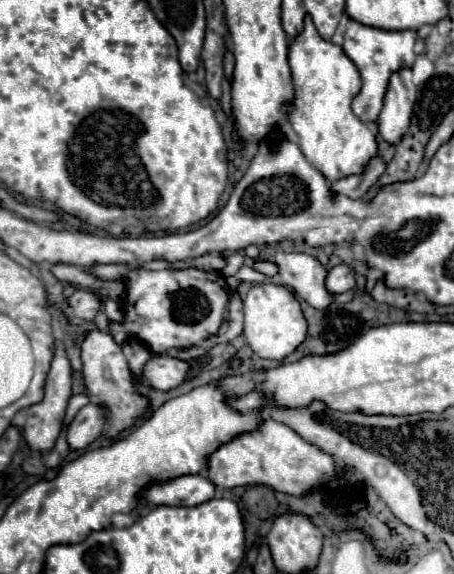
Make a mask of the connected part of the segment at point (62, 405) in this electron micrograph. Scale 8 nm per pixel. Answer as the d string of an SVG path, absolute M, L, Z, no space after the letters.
M56 341L56 351L54 351L54 359L52 359L52 367L48 371L46 377L46 387L44 387L44 399L32 407L28 407L28 417L26 417L26 425L24 425L24 439L26 443L34 449L34 451L50 451L56 443L56 437L60 433L62 421L64 421L64 413L66 413L66 405L68 399L72 395L72 369L70 369L70 361L66 357L66 351L62 347L60 341Z

